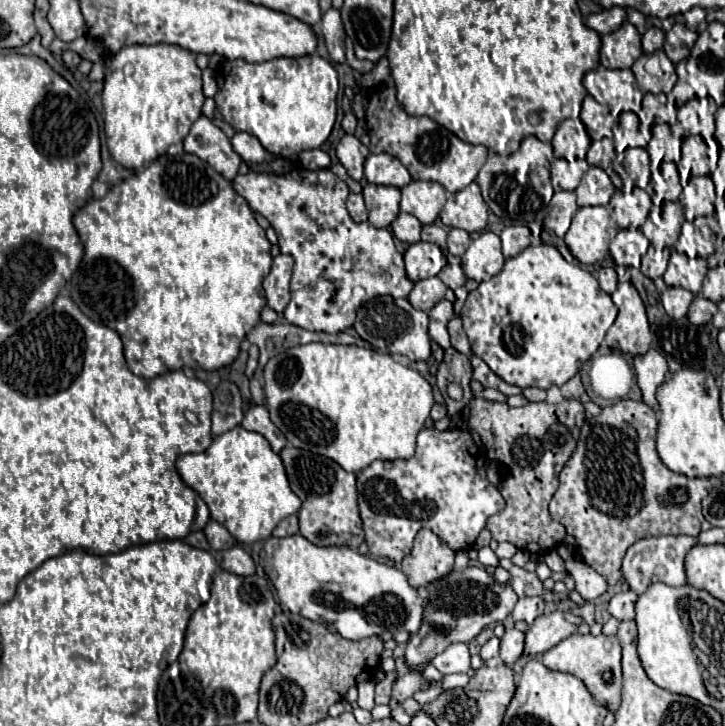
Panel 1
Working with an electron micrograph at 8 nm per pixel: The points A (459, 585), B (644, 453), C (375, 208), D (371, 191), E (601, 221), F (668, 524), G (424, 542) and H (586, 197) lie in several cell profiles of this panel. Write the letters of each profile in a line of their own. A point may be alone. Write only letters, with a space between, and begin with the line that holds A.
A
B F
C D
E
G
H

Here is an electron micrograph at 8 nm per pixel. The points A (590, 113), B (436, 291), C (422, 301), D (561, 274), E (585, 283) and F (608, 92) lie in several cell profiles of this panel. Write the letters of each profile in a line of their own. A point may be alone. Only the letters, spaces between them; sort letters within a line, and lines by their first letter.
A
B C
D E
F

